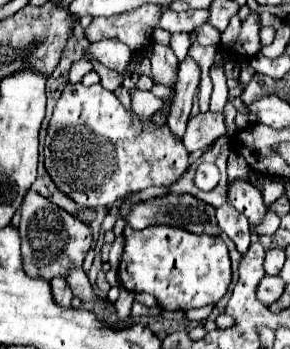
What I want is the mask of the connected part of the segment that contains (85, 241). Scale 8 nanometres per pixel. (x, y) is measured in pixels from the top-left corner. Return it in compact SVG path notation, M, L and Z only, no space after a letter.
M34 191L26 193L20 207L20 215L22 219L18 231L22 237L22 261L28 275L50 281L54 277L62 277L66 269L82 267L82 261L90 251L92 243L92 229L86 223L74 219L70 213L56 207Z

